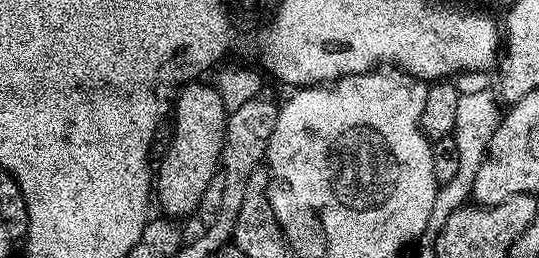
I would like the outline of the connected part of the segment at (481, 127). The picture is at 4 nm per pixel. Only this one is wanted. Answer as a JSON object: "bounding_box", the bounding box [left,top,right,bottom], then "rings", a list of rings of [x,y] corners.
{"bounding_box":[430,90,501,230],"rings":[[[475,90],[473,92],[464,91],[457,102],[457,122],[453,133],[457,149],[460,166],[457,167],[457,174],[452,180],[444,183],[435,193],[433,210],[431,211],[430,227],[438,230],[449,218],[449,214],[455,208],[461,208],[468,203],[471,191],[467,188],[467,174],[477,172],[483,157],[487,153],[487,145],[490,144],[493,134],[501,119],[501,107],[499,108],[498,97],[487,90]]]}

